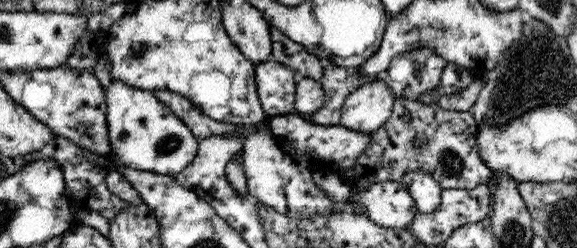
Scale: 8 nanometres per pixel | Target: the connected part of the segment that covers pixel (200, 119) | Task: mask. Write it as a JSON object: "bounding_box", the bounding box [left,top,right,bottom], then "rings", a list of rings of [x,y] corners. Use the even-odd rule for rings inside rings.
{"bounding_box":[152,90,251,141],"rings":[[[152,90],[152,94],[169,106],[172,112],[183,120],[188,128],[200,141],[206,136],[212,136],[212,134],[230,134],[234,132],[234,128],[239,127],[251,127],[248,125],[227,125],[217,120],[206,116],[198,106],[192,104],[188,98],[172,91],[166,90]]]}

